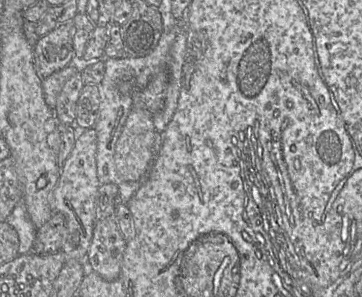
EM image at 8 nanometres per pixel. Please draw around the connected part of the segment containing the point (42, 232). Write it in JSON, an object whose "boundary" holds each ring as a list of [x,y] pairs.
{"boundary":[[[52,211],[49,219],[38,228],[32,252],[44,255],[61,251],[66,236],[67,227],[64,215]]]}

